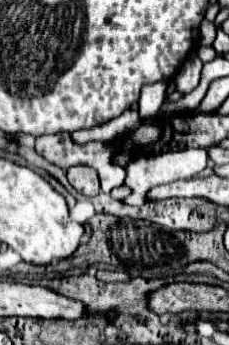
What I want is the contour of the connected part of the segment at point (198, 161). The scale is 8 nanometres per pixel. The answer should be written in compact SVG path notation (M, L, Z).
M181 149L179 153L163 153L163 155L137 155L127 165L127 179L125 185L131 187L131 195L123 199L127 205L143 205L145 193L151 187L165 185L179 179L191 179L201 173L207 165L207 149Z

